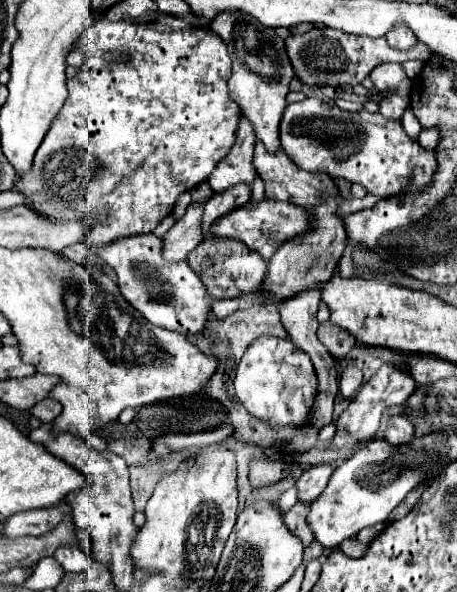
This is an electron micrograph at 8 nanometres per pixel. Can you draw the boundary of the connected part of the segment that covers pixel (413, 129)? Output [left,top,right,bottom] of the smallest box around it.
[401,107,421,139]

